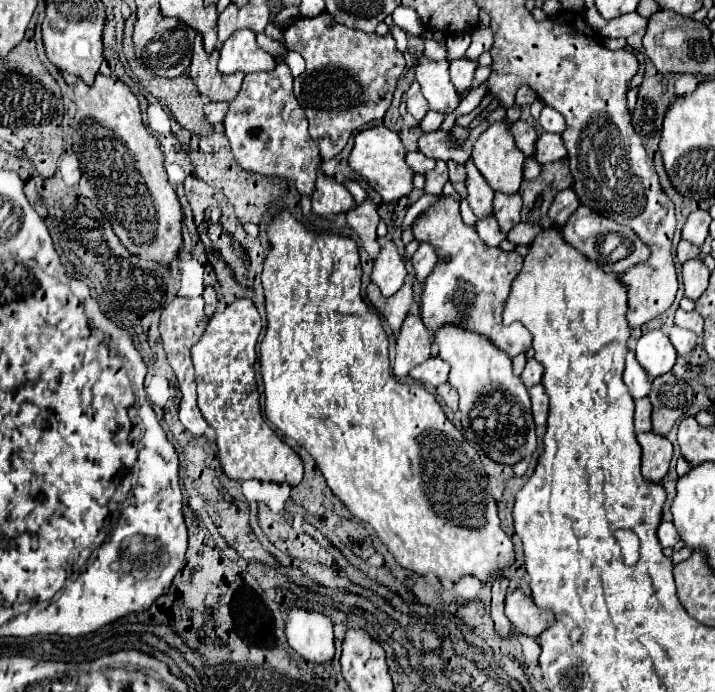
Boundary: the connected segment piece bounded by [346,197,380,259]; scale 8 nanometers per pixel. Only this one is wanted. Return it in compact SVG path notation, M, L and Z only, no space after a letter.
M366 197L364 203L356 205L354 209L350 209L346 213L346 221L358 233L370 259L376 259L376 253L380 251L380 245L376 241L376 225L380 221L380 215L376 211L376 203L370 197Z

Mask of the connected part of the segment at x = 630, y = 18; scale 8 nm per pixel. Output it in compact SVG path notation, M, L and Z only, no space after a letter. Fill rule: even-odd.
M595 6L585 10L585 20L602 37L630 37L640 29L646 29L646 19L642 15L628 13L628 15L620 15L618 19L602 19Z

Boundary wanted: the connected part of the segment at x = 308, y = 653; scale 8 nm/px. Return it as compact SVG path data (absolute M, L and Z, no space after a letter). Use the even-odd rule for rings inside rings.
M290 603L284 631L288 645L306 661L326 663L334 657L332 619L328 615Z

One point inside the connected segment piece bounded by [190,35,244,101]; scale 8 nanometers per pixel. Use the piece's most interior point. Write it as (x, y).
(213, 87)

